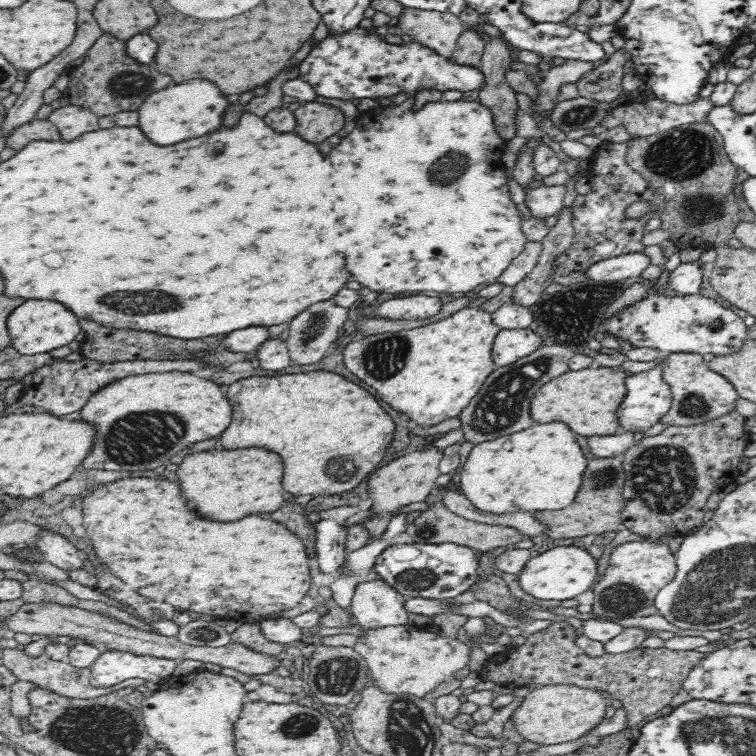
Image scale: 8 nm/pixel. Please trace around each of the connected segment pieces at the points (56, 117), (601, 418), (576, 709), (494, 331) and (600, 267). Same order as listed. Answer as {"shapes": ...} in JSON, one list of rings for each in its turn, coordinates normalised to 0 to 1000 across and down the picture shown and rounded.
{"shapes":[[[[93,139],[71,144],[62,157],[74,167],[87,188],[108,180],[111,175],[132,169],[131,153],[106,140]]],[[[784,483],[772,489],[749,492],[712,513],[702,529],[704,554],[714,561],[746,558],[767,577],[808,577],[815,574],[817,554],[815,542],[828,522],[829,493],[821,487]]],[[[758,905],[712,907],[706,913],[701,913],[694,921],[690,931],[679,942],[676,952],[680,952],[684,966],[693,972],[696,980],[714,983],[720,987],[749,984],[759,981],[759,979],[767,979],[770,974],[780,971],[799,955],[799,950],[802,950],[802,930],[803,926],[788,911],[772,910]]],[[[611,407],[593,421],[558,434],[479,446],[455,460],[454,478],[466,495],[492,511],[500,524],[524,545],[537,548],[540,556],[553,563],[571,566],[597,553],[608,552],[624,526],[634,521],[646,497],[653,492],[655,479],[649,466],[660,439],[661,434],[649,425],[646,414],[632,407]]],[[[844,332],[784,347],[771,357],[771,361],[776,373],[817,373],[845,365],[858,349],[857,339]]]]}

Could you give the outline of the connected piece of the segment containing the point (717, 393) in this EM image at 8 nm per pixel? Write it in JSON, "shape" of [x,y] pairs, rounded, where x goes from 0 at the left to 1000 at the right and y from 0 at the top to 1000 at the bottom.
{"shape":[[[882,467],[876,470],[872,480],[876,503],[886,511],[890,537],[874,557],[889,560],[889,563],[910,563],[929,561],[942,553],[952,553],[971,544],[971,533],[979,524],[970,511],[948,492],[938,488],[929,470],[921,467]]]}

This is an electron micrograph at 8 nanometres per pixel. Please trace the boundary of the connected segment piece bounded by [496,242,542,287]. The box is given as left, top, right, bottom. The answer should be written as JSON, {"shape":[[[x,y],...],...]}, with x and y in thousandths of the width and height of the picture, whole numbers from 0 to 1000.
{"shape":[[[697,320],[693,333],[677,345],[677,349],[656,366],[656,372],[667,378],[683,378],[706,357],[716,337],[717,324],[714,320]]]}

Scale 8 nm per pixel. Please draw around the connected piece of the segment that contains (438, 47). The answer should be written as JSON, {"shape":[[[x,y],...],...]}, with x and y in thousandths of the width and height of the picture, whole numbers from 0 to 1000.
{"shape":[[[534,11],[534,19],[526,24],[524,40],[540,45],[545,54],[557,56],[598,82],[604,53],[611,42],[626,40],[646,60],[651,48],[632,30],[611,29],[602,19],[577,13]]]}

